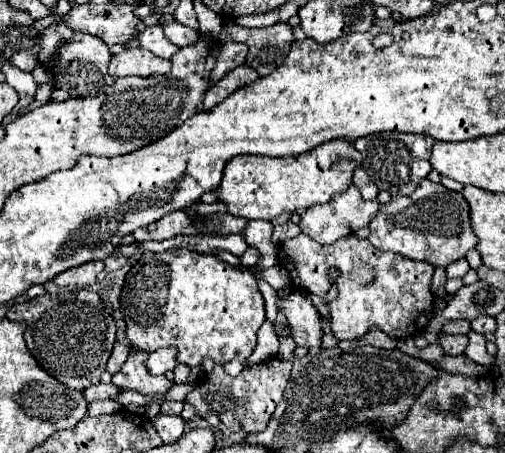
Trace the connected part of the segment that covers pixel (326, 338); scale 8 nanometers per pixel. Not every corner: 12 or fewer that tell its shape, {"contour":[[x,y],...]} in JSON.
{"contour":[[321,316],[323,338],[321,348],[337,346],[337,338],[331,334],[327,320]]}

